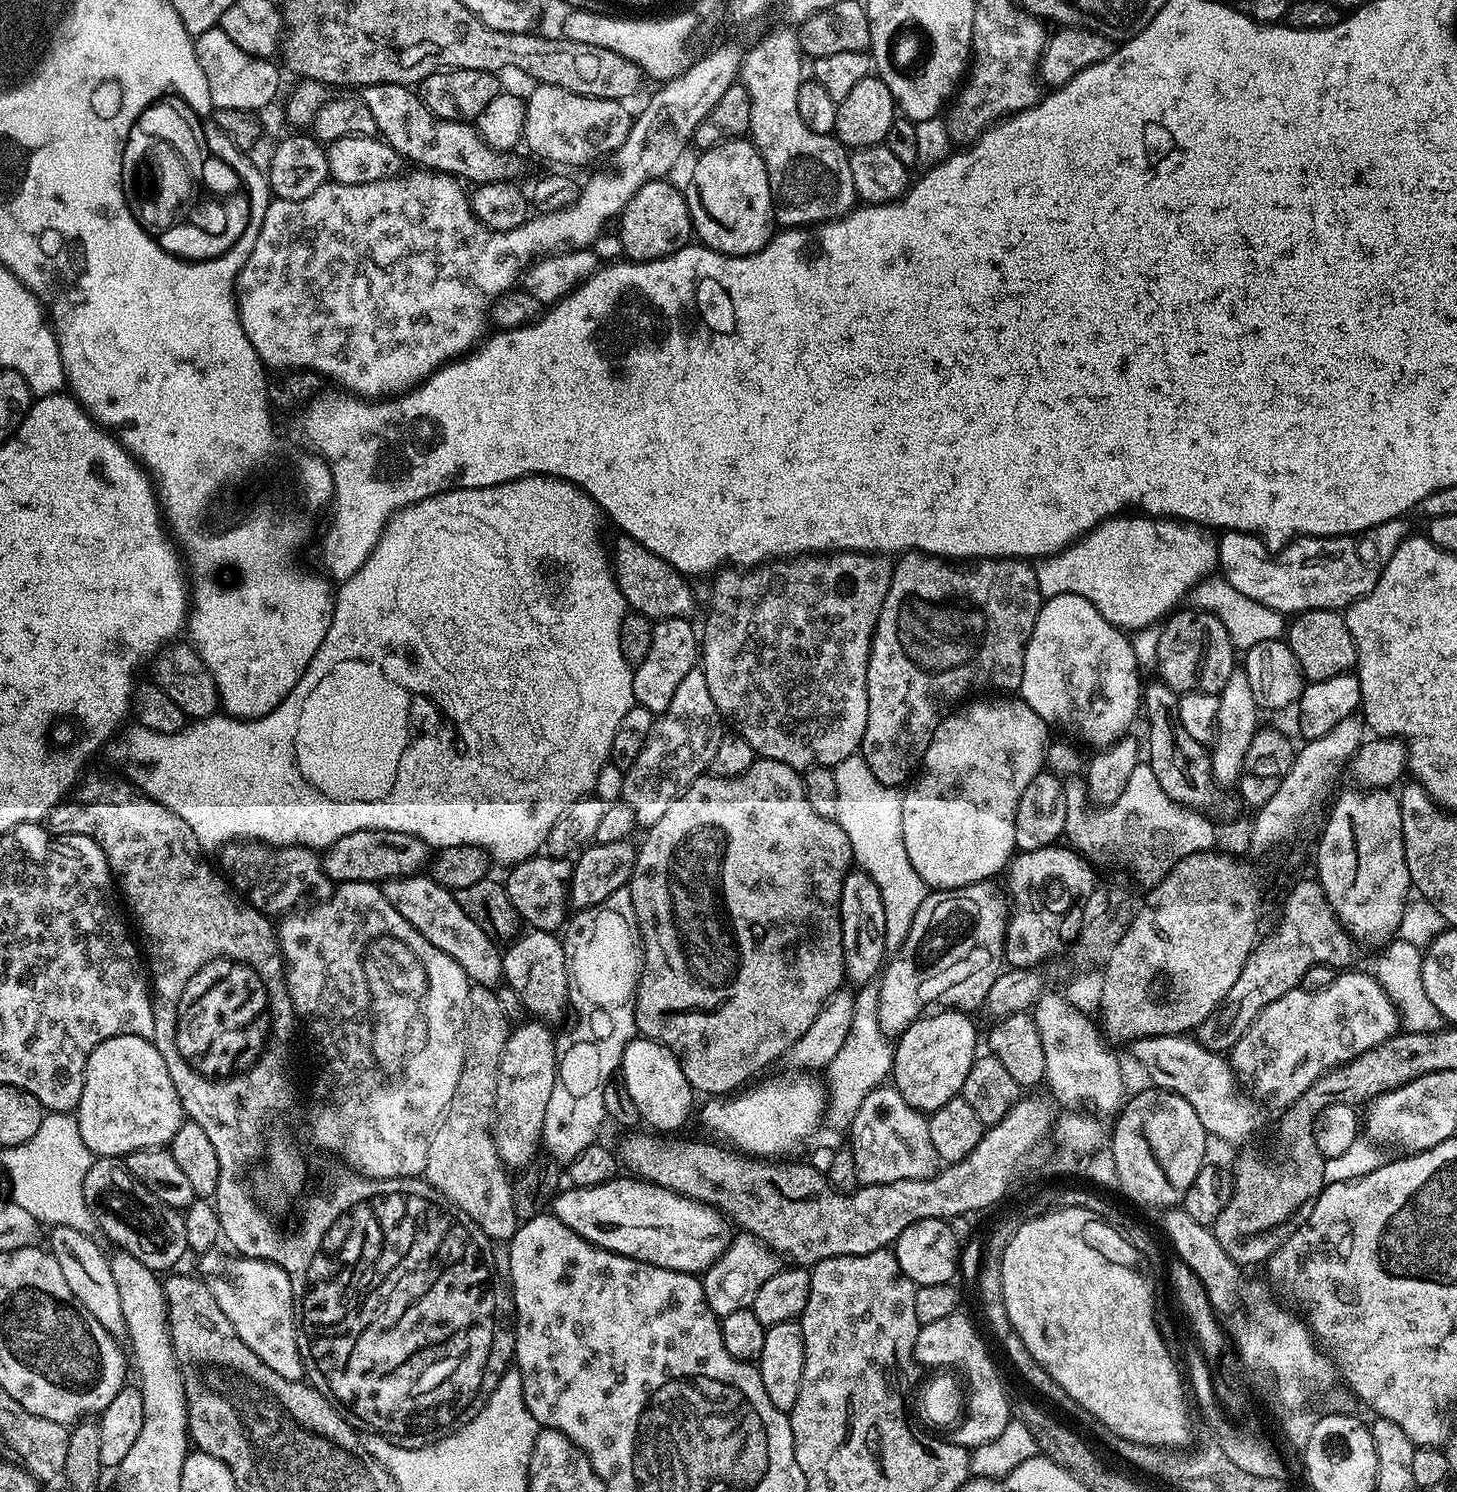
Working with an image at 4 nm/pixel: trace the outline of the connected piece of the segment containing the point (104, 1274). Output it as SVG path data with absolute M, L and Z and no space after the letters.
M55 1226L51 1229L47 1247L52 1257L58 1262L70 1291L98 1322L110 1333L117 1342L123 1341L128 1335L126 1318L122 1314L122 1298L118 1298L118 1285L114 1283L114 1274L110 1274L110 1262L106 1252L103 1252L91 1239L89 1233L74 1230L70 1226Z

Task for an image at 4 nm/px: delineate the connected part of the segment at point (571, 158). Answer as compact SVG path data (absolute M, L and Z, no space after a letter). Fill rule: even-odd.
M537 83L529 96L526 96L526 112L524 122L523 143L536 156L544 160L553 160L556 164L588 164L599 156L615 154L626 142L628 131L632 129L633 113L624 109L625 105L619 100L606 98L584 97L582 94L571 93L570 90L556 85Z

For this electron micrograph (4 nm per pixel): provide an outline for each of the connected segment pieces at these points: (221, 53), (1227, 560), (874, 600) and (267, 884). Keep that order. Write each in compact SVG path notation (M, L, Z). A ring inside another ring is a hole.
M219 26L206 30L200 36L195 37L196 57L198 66L202 66L202 74L206 74L206 86L210 86L210 98L213 109L225 108L226 110L242 110L243 112L259 113L259 108L264 108L276 96L280 88L280 72L275 68L272 60L260 60L256 56L246 54L239 46L234 46L230 38Z
M1403 519L1391 520L1385 524L1379 524L1373 528L1368 528L1366 531L1359 533L1358 538L1355 535L1350 536L1302 536L1298 540L1293 540L1287 548L1270 554L1265 548L1261 540L1256 539L1255 535L1246 532L1230 532L1225 531L1224 537L1219 537L1216 549L1218 550L1218 572L1219 575L1226 581L1230 582L1230 586L1234 586L1234 590L1238 590L1241 594L1246 594L1246 598L1254 598L1254 602L1262 602L1266 606L1270 606L1274 610L1285 614L1299 614L1301 612L1309 612L1310 610L1318 610L1319 608L1331 608L1333 610L1343 610L1352 603L1353 600L1360 599L1361 596L1370 594L1370 590L1374 590L1374 586L1378 582L1378 578L1382 574L1382 570L1386 566L1386 562L1390 562L1390 558L1394 554L1394 550L1398 550L1398 546L1404 541L1405 536L1409 535L1410 528L1404 525Z
M848 552L845 554L836 554L831 558L792 558L787 562L776 562L771 566L762 566L757 570L726 570L712 588L712 609L708 612L708 621L704 624L704 632L702 628L702 667L706 674L706 686L710 690L710 698L714 698L714 706L717 712L725 721L733 720L736 723L735 731L746 738L746 742L750 742L750 746L757 754L757 757L766 760L777 760L783 764L788 764L797 770L807 770L817 766L822 768L832 768L838 762L842 762L846 758L857 755L862 742L862 734L866 734L866 718L868 717L868 691L866 690L866 670L868 669L868 659L870 658L870 650L872 649L872 635L876 629L878 622L878 614L882 614L882 602L886 602L886 594L890 590L890 582L892 581L893 565L887 564L878 554L863 554L860 552Z
M235 839L219 849L218 868L229 884L253 908L257 908L269 918L283 918L299 909L307 896L324 898L333 891L333 881L329 880L322 867L319 851L299 844L277 846L259 840Z

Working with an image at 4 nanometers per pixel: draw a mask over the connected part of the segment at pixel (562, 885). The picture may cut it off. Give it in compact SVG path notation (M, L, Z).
M537 854L507 869L508 880L503 881L504 889L514 910L518 910L521 921L529 929L556 934L565 927L570 912L568 883L572 881L572 865L571 859L562 856Z

